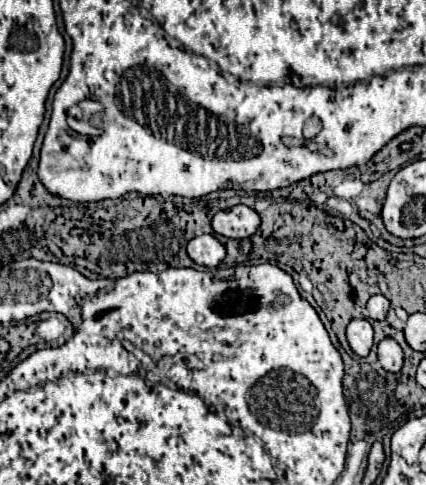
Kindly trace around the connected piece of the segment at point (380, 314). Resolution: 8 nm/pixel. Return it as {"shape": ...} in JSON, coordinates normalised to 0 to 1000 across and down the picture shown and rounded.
{"shape":[[[878,606],[878,610],[864,619],[864,627],[859,627],[864,656],[873,656],[873,660],[901,660],[911,635],[915,635],[915,623],[911,623],[911,614],[901,614],[897,606]]]}

